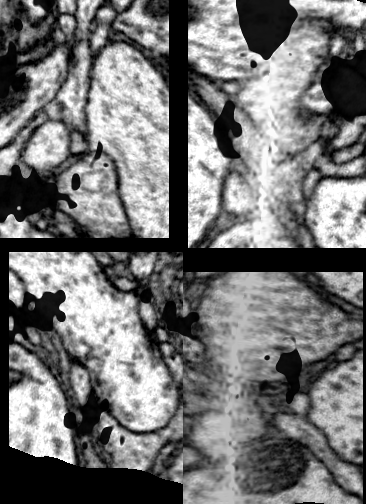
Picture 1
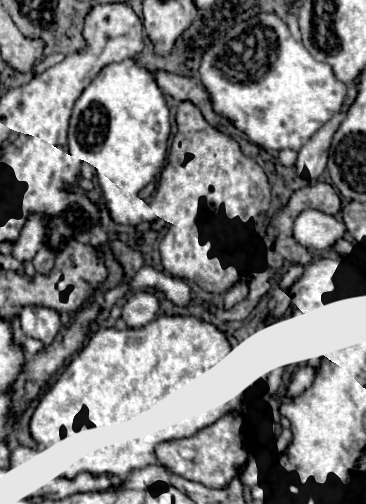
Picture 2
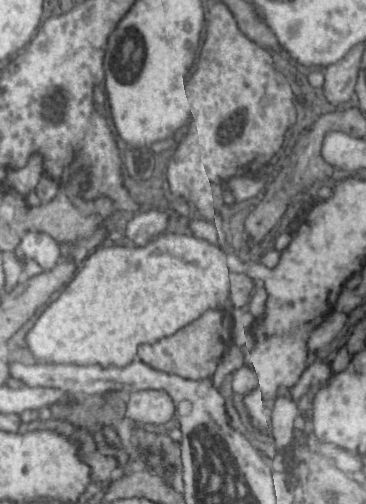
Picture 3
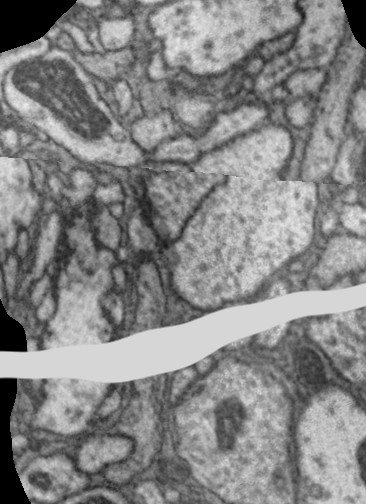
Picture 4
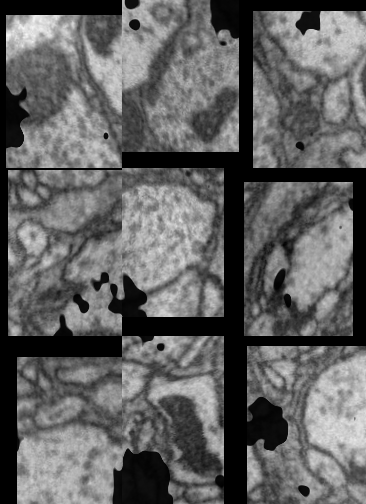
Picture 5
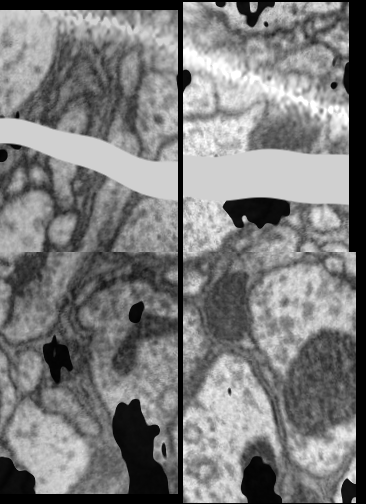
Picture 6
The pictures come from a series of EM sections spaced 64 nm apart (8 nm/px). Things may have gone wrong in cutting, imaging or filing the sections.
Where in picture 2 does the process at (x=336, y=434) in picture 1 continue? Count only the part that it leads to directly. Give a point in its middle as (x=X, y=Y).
(x=269, y=87)

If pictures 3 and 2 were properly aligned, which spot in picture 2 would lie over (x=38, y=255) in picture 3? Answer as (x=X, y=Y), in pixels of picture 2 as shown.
(x=38, y=333)

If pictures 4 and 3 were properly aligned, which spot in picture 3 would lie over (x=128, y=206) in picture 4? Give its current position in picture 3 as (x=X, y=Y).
(x=243, y=360)

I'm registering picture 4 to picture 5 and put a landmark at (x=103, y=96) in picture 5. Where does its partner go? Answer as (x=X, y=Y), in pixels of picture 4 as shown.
(x=355, y=404)

